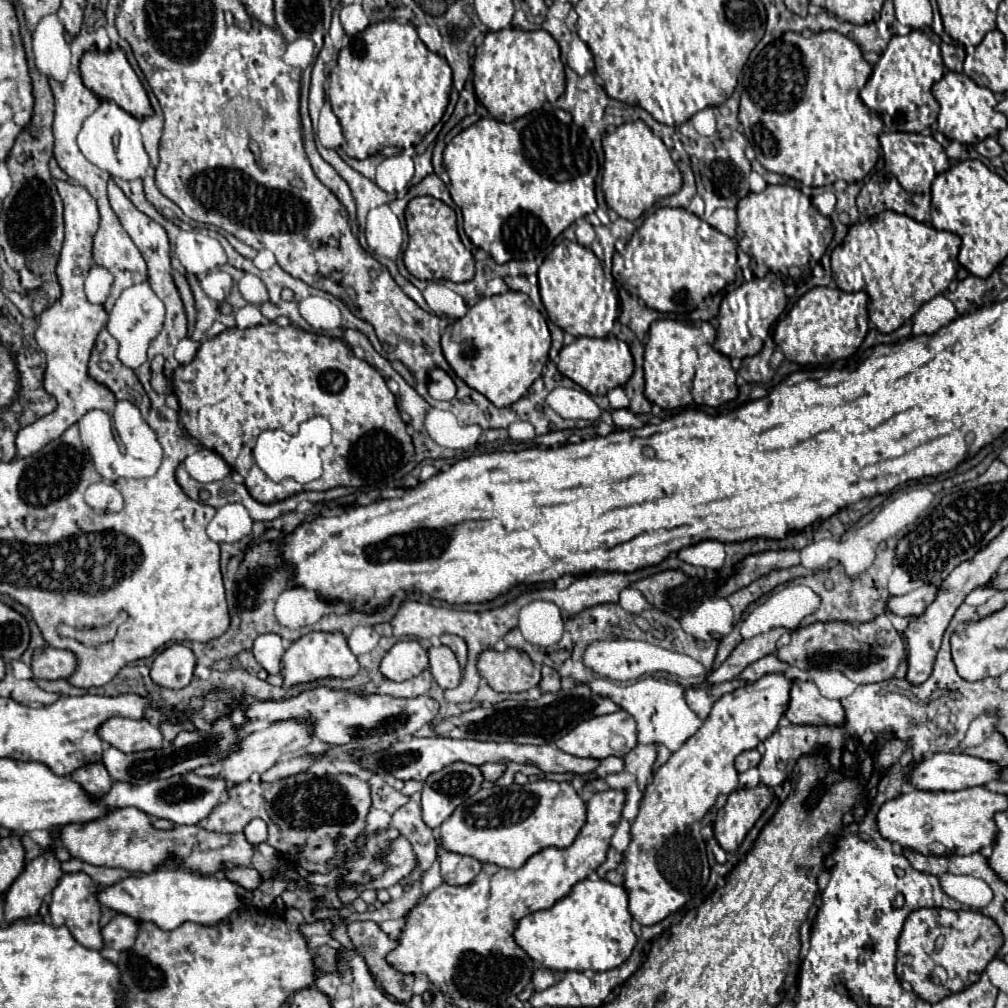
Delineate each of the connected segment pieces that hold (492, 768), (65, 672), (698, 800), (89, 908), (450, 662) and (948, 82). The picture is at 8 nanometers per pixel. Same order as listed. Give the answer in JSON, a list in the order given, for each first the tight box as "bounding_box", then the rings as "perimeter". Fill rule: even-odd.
[{"bounding_box":[481,762,505,780],"perimeter":[[[495,762],[495,764],[483,764],[481,766],[481,772],[483,772],[483,776],[485,776],[485,780],[497,780],[499,776],[503,776],[503,772],[505,772],[505,764],[503,762]]]},{"bounding_box":[33,646,77,680],"perimeter":[[[43,646],[33,652],[33,676],[45,680],[71,678],[77,668],[77,656],[69,650],[59,650],[53,646]]]},{"bounding_box":[623,674,791,926],"perimeter":[[[781,674],[763,676],[757,682],[749,682],[737,688],[731,694],[721,696],[703,726],[689,736],[689,740],[671,754],[671,758],[653,774],[651,784],[643,790],[643,798],[639,804],[639,814],[631,822],[631,842],[623,852],[625,872],[623,872],[623,888],[629,896],[629,912],[631,916],[641,922],[641,926],[651,926],[667,918],[671,912],[679,910],[689,898],[693,898],[709,880],[709,862],[705,852],[705,840],[701,836],[701,828],[709,824],[705,816],[709,816],[711,808],[715,806],[719,796],[729,796],[733,790],[739,788],[739,776],[733,766],[735,758],[755,748],[759,742],[769,738],[777,730],[777,722],[787,710],[789,702],[789,688],[791,680]]]},{"bounding_box":[49,872,103,950],"perimeter":[[[83,872],[63,874],[57,882],[57,886],[53,888],[53,900],[49,904],[49,914],[53,918],[53,926],[67,926],[79,944],[83,944],[85,948],[101,950],[103,948],[101,926],[99,926],[101,906],[95,898],[95,892],[97,892],[97,886],[93,884],[93,880],[87,874],[83,874]]]},{"bounding_box":[427,646,461,690],"perimeter":[[[431,646],[427,650],[429,654],[429,670],[435,678],[435,682],[445,690],[445,688],[455,688],[461,682],[461,668],[457,658],[453,656],[453,652],[445,646]]]},{"bounding_box":[933,72,1007,144],"perimeter":[[[947,72],[943,78],[933,84],[933,96],[939,102],[939,130],[949,138],[961,144],[979,144],[987,136],[997,136],[1003,128],[1007,128],[1007,116],[995,110],[997,98],[989,88],[977,86],[967,74]]]}]

